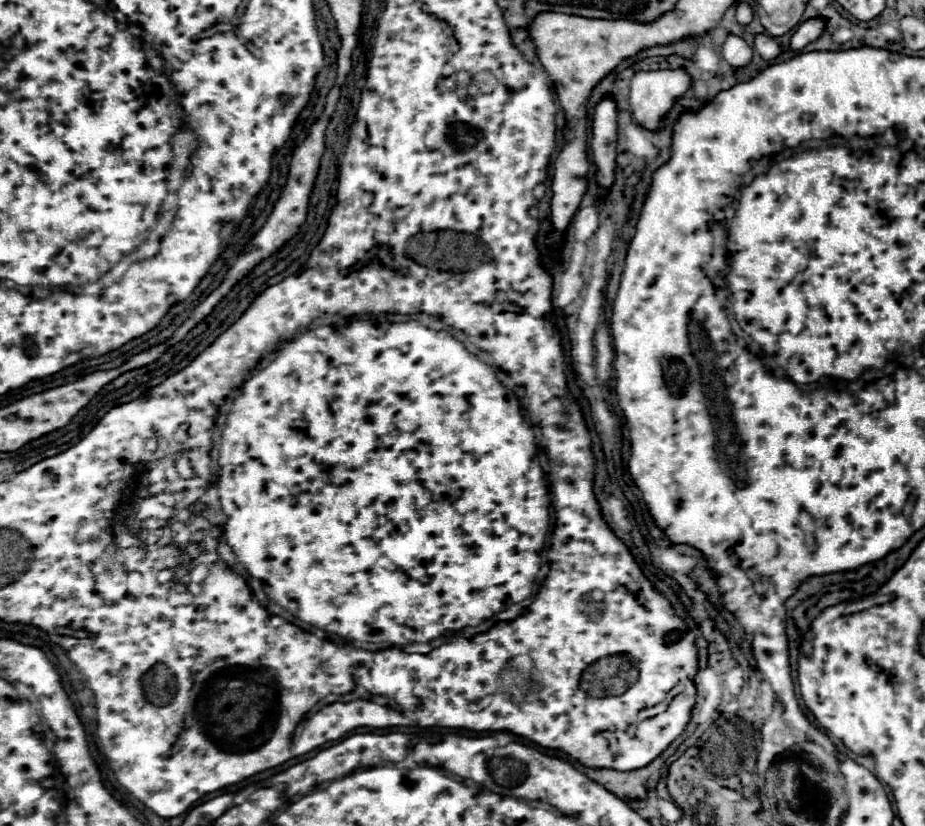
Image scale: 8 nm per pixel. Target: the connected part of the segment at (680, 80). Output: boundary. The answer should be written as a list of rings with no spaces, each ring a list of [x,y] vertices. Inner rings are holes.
[[[683,68],[637,72],[631,80],[631,112],[637,124],[657,130],[661,118],[671,110],[673,102],[691,86],[691,78]]]

